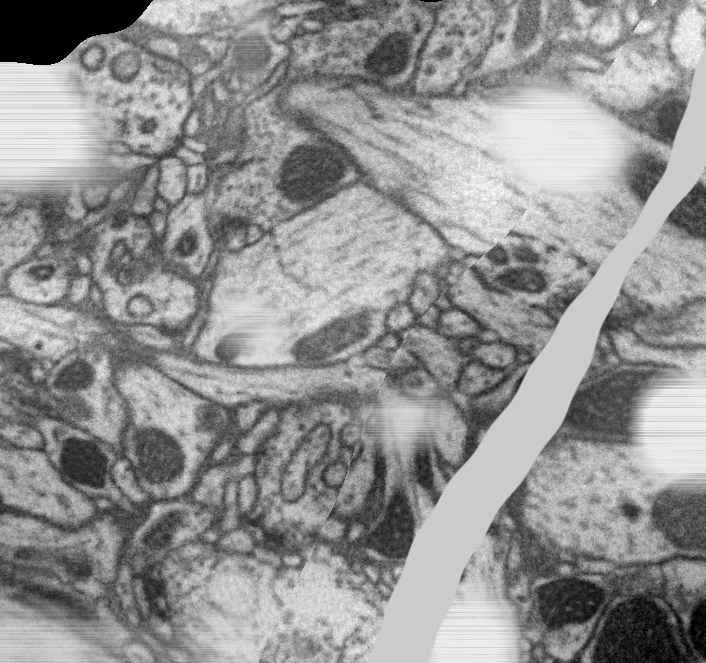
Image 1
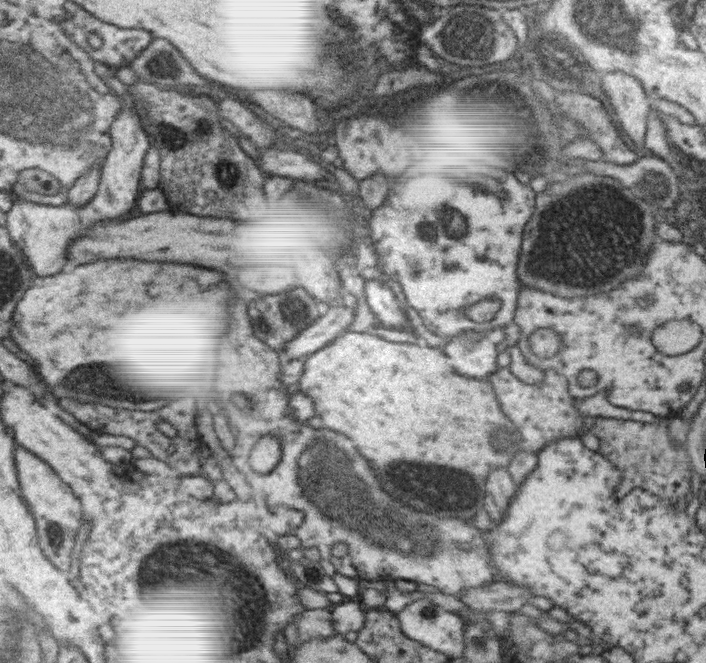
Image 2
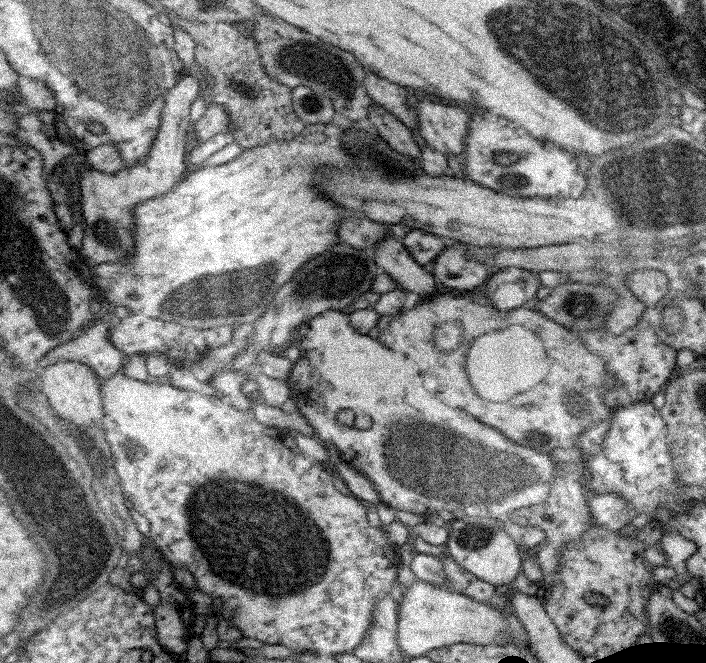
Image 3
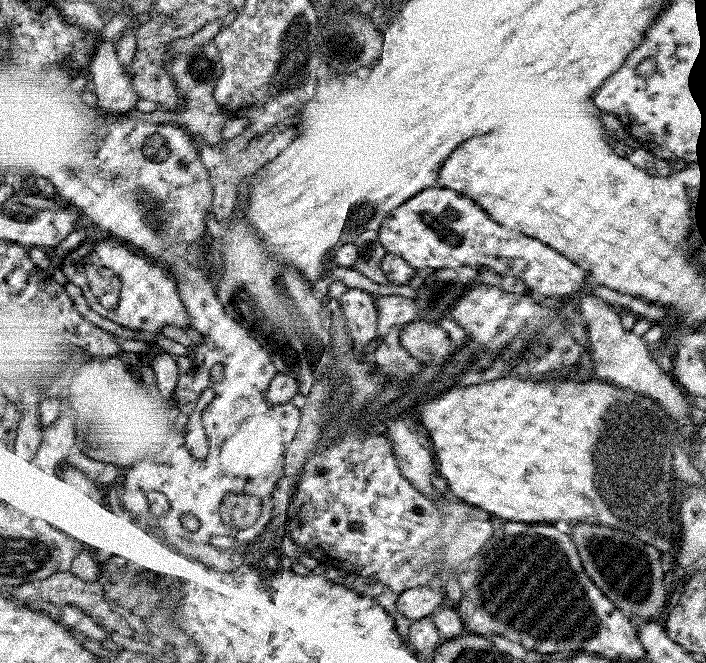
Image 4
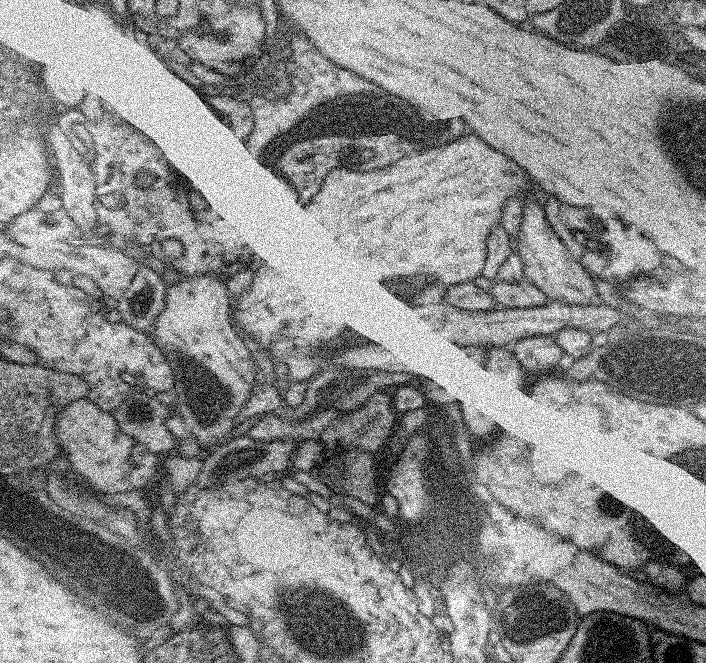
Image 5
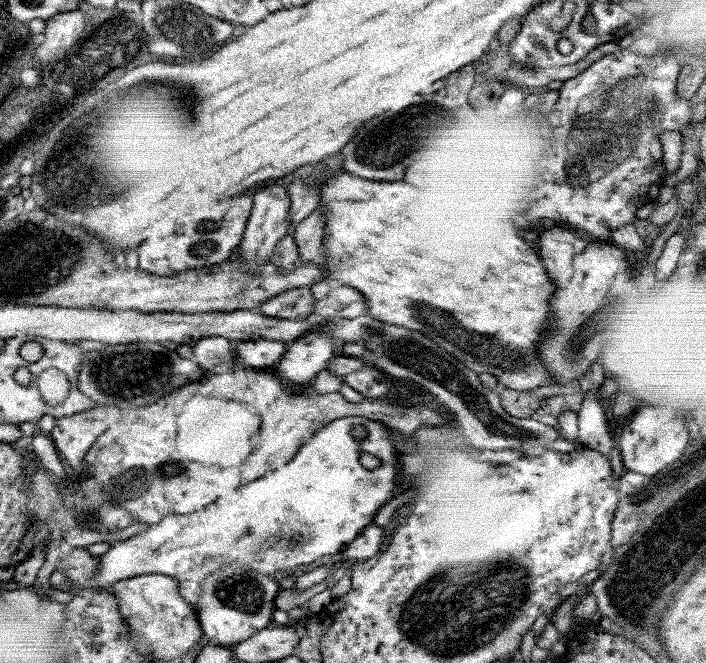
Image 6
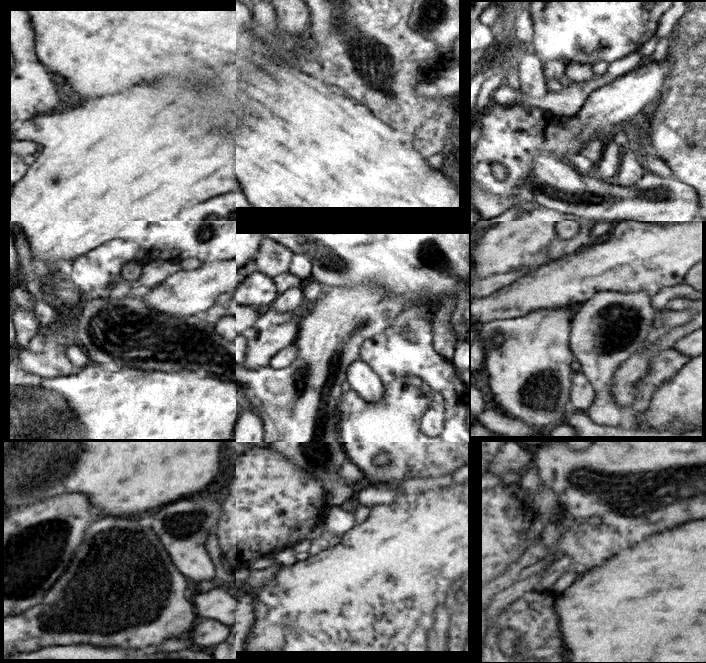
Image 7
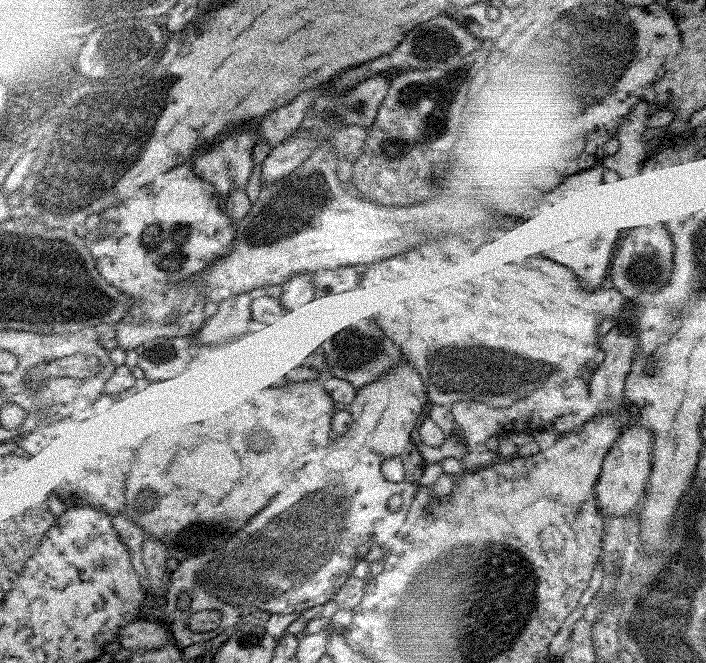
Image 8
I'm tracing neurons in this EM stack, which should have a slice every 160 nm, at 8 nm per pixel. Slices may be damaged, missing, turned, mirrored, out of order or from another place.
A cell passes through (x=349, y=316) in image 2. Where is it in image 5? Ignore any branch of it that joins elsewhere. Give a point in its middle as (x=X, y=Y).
(x=524, y=295)

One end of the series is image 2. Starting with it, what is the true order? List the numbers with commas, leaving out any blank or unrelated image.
2, 8, 3, 6, 5, 1, 7, 4

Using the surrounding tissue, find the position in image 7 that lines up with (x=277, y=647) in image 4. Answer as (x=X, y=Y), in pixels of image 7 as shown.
(x=347, y=621)

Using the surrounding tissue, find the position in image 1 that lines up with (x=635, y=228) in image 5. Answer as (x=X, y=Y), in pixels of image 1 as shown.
(x=564, y=244)

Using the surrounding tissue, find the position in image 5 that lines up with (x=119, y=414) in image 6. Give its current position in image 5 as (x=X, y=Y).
(x=674, y=404)

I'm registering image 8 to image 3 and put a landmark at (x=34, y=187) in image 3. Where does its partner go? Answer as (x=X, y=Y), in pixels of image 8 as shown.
(x=650, y=252)

